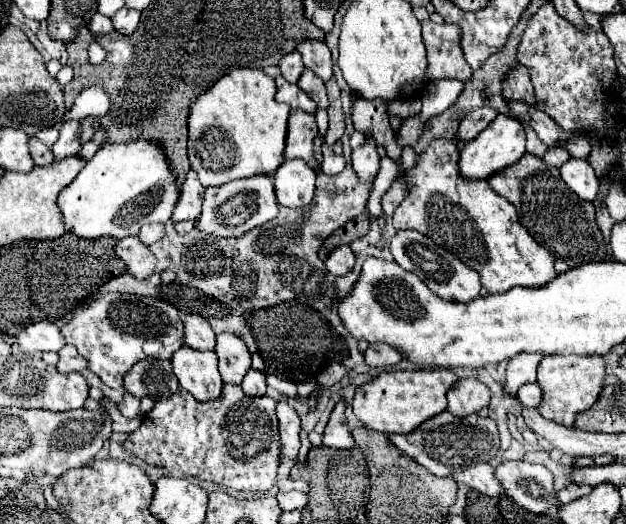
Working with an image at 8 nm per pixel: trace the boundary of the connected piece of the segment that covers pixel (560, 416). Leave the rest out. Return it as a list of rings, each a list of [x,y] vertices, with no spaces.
[[[566,355],[566,357],[544,357],[538,365],[538,385],[542,389],[542,403],[538,407],[538,413],[544,415],[550,421],[562,423],[566,427],[572,427],[574,415],[578,411],[590,409],[600,391],[604,381],[604,359],[598,359],[598,355]]]

